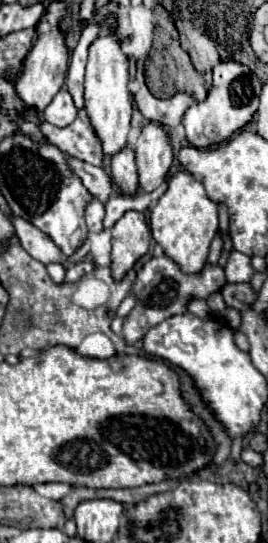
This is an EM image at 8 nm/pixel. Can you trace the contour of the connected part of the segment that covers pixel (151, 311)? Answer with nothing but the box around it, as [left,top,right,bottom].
[122,256,226,344]

